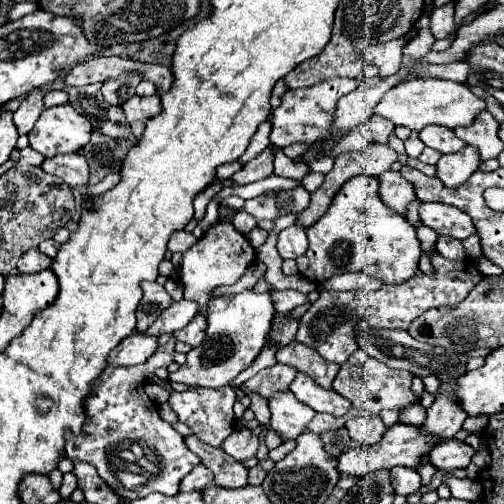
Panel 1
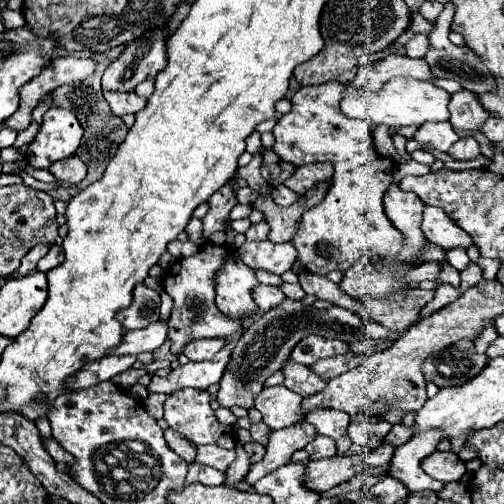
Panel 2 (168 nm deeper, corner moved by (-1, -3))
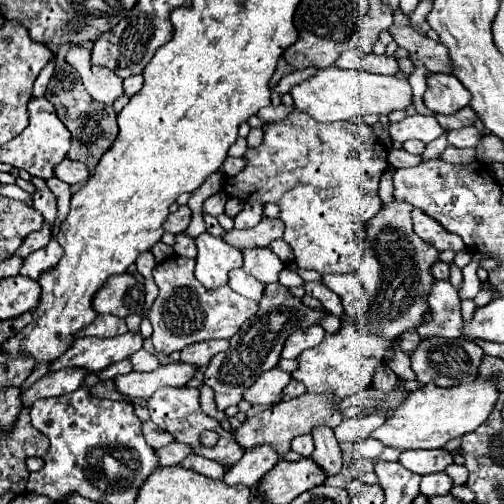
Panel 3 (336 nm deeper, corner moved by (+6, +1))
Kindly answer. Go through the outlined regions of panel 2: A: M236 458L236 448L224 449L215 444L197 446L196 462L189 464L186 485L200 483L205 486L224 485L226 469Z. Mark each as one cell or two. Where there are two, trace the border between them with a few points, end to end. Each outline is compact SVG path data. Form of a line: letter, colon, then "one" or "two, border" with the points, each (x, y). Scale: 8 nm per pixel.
A: two, border (195, 462), (208, 464), (224, 472)

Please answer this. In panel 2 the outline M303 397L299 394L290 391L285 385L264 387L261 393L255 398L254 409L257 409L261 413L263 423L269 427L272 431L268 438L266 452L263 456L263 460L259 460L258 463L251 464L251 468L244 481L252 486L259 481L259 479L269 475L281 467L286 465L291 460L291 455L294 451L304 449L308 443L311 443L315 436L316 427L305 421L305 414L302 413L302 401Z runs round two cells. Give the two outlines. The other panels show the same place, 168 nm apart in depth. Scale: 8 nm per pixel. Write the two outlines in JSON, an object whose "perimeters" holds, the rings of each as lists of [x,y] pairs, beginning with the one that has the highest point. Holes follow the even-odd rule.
{"perimeters":[[[[285,385],[264,387],[261,393],[255,398],[254,409],[261,413],[263,423],[269,427],[271,431],[284,429],[297,423],[305,421],[305,414],[302,413],[303,397],[290,391]]],[[[306,421],[272,431],[265,447],[266,452],[263,460],[251,464],[244,481],[252,486],[255,485],[265,475],[269,475],[281,465],[286,465],[291,460],[294,451],[304,449],[308,443],[315,439],[317,434],[316,427]]]]}

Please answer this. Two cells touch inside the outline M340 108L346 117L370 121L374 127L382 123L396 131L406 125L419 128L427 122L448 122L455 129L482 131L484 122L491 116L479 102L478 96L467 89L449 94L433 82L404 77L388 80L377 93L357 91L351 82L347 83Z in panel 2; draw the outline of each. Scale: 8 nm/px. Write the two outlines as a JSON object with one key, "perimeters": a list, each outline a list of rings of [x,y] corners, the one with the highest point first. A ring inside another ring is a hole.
{"perimeters":[[[[395,77],[388,80],[377,93],[357,91],[351,82],[347,83],[343,98],[340,100],[340,108],[346,117],[370,121],[374,127],[382,123],[397,131],[406,125],[415,125],[419,128],[427,122],[448,122],[450,101],[451,94],[433,82]]],[[[467,89],[451,94],[450,123],[455,129],[482,131],[484,122],[491,116],[479,102],[478,96]]]]}

